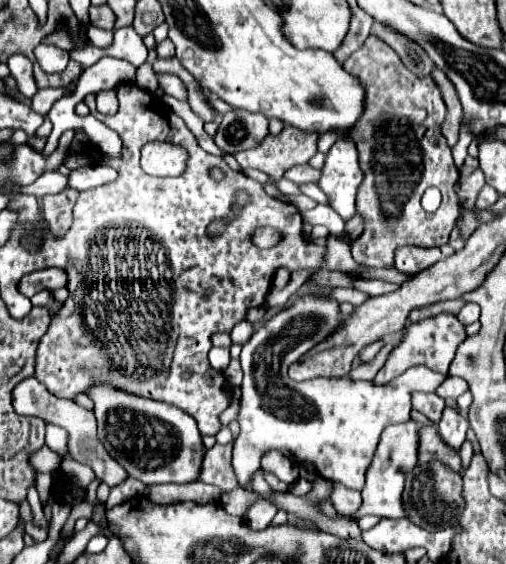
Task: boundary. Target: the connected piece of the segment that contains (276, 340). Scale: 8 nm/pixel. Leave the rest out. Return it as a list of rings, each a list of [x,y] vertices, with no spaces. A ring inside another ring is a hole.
[[[305,295],[293,307],[271,317],[261,329],[253,333],[251,341],[243,345],[241,367],[245,377],[241,385],[241,391],[243,391],[241,411],[237,417],[241,425],[241,433],[233,447],[233,469],[241,487],[247,487],[251,473],[259,469],[261,457],[267,451],[277,449],[287,457],[297,459],[297,463],[311,463],[323,479],[337,481],[351,489],[361,489],[365,485],[365,471],[371,463],[381,431],[393,423],[403,423],[409,419],[413,391],[435,391],[439,383],[445,379],[427,367],[413,367],[383,385],[377,385],[375,381],[359,381],[359,385],[321,387],[319,391],[317,387],[293,385],[293,381],[287,377],[287,367],[293,361],[297,361],[303,353],[307,353],[315,343],[323,341],[323,337],[327,337],[327,333],[331,333],[331,329],[335,329],[339,321],[341,321],[339,303],[329,301],[325,295],[323,297]]]

